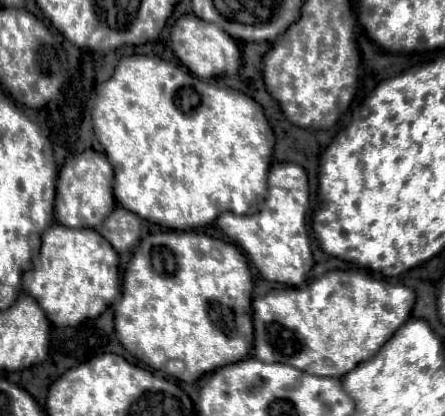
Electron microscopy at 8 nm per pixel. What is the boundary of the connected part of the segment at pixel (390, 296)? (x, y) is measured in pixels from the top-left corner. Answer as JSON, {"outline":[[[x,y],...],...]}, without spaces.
{"outline":[[[333,270],[325,273],[323,277],[315,279],[299,287],[275,288],[263,297],[253,299],[253,325],[255,325],[255,357],[259,361],[265,363],[285,363],[291,367],[297,367],[301,371],[313,373],[313,375],[321,375],[321,377],[343,377],[345,373],[349,373],[359,361],[367,359],[371,353],[375,353],[409,317],[411,317],[411,309],[415,305],[415,291],[403,284],[392,284],[385,279],[378,279],[364,270]]]}

